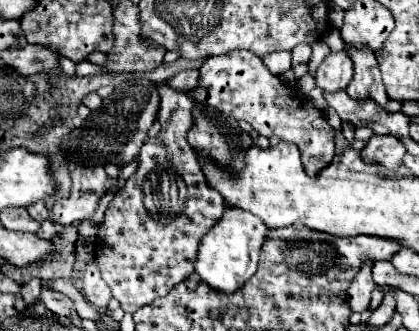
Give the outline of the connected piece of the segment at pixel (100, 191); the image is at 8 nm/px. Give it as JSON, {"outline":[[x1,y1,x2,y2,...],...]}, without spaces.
{"outline":[[101,166,95,170,73,168,70,170,72,188,69,198,56,203,53,207,52,218,61,225,70,225,83,219,93,218,101,196,105,194,107,174]]}

